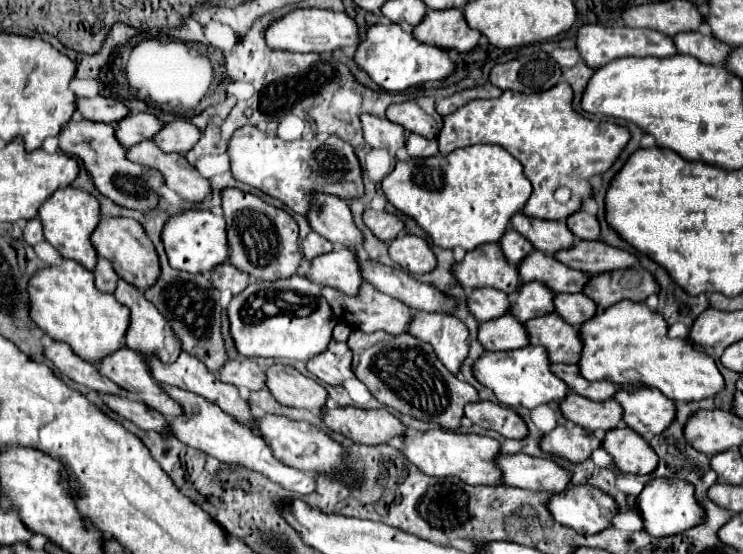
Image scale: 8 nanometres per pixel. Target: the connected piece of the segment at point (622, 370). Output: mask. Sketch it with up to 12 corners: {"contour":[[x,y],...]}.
{"contour":[[646,303],[580,327],[592,381],[672,401],[724,391],[714,359]]}

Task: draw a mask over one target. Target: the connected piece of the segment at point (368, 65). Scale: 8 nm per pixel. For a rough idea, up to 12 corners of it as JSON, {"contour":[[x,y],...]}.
{"contour":[[396,23],[368,27],[354,59],[384,91],[446,79],[448,51]]}

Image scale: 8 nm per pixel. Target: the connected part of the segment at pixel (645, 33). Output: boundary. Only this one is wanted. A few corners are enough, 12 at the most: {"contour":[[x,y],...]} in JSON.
{"contour":[[584,25],[576,47],[588,67],[622,57],[672,57],[654,29]]}

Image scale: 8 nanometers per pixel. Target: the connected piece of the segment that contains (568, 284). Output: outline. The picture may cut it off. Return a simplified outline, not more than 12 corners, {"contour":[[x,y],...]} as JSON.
{"contour":[[542,251],[518,265],[522,281],[554,293],[580,293],[590,275]]}

